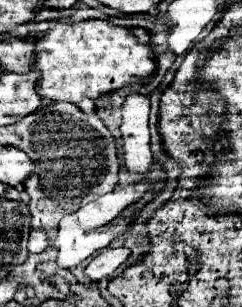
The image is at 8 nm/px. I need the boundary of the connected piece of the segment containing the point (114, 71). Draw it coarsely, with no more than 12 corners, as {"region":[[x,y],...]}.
{"region":[[108,20],[56,22],[34,46],[38,94],[96,100],[156,72]]}

